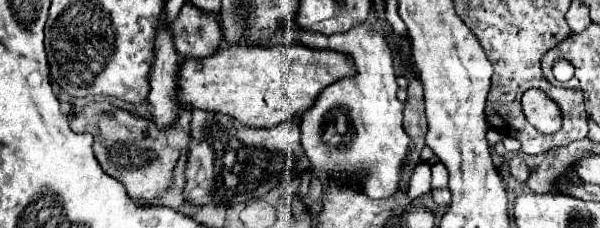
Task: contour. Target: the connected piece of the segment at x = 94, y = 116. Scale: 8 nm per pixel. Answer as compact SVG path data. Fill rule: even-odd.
M91 102L87 104L81 112L77 112L73 118L71 118L71 130L73 132L89 132L93 136L93 150L95 150L95 158L99 160L101 168L113 176L115 180L119 180L127 194L139 202L149 202L151 198L159 196L169 184L171 184L171 170L179 158L179 150L171 150L167 146L167 140L165 140L165 132L157 132L157 128L153 128L153 122L151 120L145 120L145 118L139 118L139 116L133 116L129 112L123 112L107 102Z

